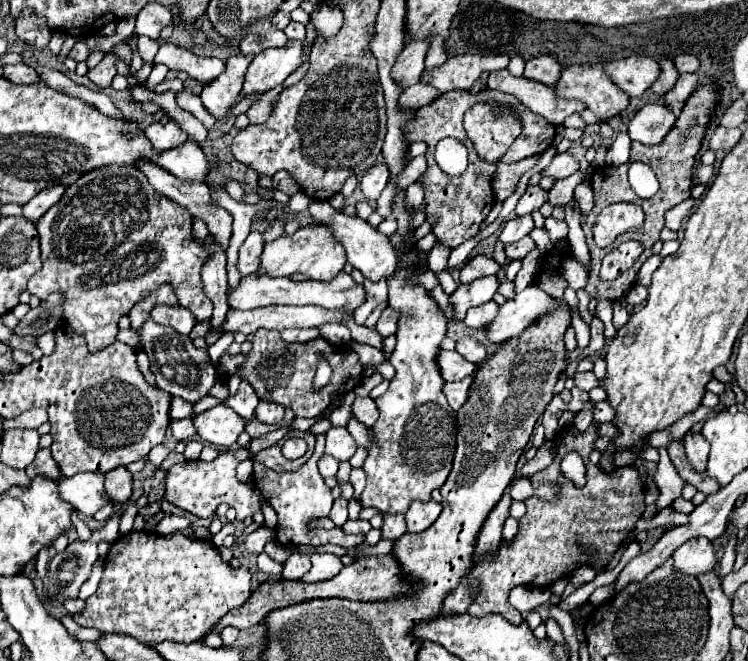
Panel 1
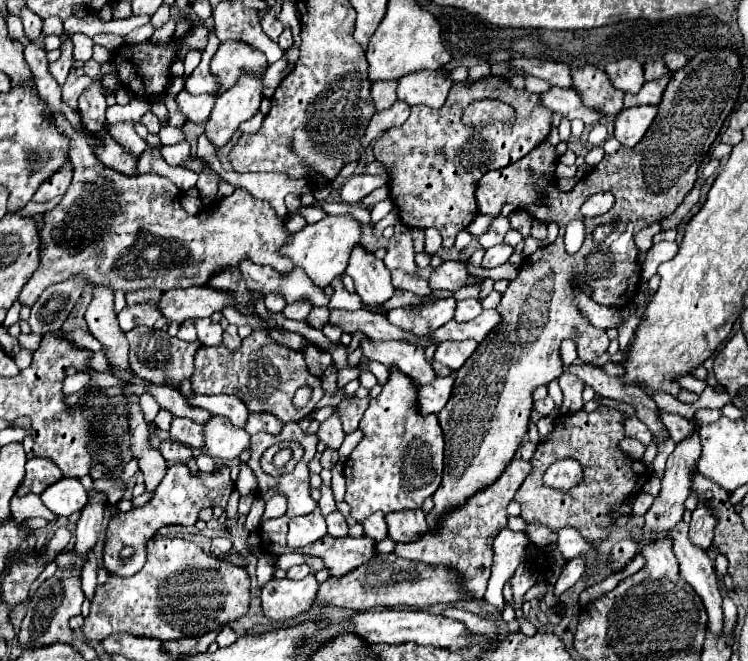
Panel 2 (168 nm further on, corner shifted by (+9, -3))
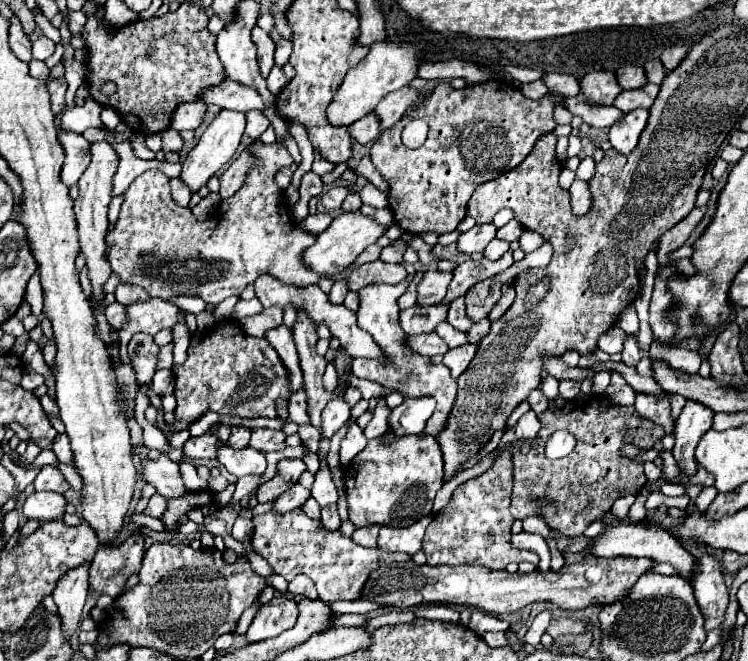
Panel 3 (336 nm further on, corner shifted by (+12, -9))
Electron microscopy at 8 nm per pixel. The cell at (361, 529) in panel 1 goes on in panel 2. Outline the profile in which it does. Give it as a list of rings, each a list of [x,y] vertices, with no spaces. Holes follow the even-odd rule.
[[[339,511],[331,513],[331,515],[329,515],[325,521],[327,521],[329,533],[331,533],[333,537],[345,537],[345,535],[349,533],[349,525],[347,525],[345,517],[343,517]]]

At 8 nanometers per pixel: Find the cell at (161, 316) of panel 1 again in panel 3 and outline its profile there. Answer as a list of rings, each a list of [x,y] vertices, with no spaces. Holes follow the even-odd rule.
[[[114,301],[114,303],[106,309],[106,319],[108,319],[108,323],[110,323],[112,327],[120,329],[120,327],[128,321],[128,317],[126,317],[126,307],[120,305],[118,301]]]

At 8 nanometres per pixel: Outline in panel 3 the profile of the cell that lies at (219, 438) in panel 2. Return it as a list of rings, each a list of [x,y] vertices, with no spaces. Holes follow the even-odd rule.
[[[222,445],[218,449],[218,461],[228,469],[228,473],[232,473],[236,477],[262,475],[266,471],[264,453],[260,453],[252,447],[236,451],[236,449],[230,449],[228,445]]]

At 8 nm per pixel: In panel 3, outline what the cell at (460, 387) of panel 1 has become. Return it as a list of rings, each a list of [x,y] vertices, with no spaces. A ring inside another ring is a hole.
[[[432,397],[404,399],[396,409],[390,411],[388,427],[396,437],[420,435],[424,431],[426,421],[434,413],[434,407],[436,401],[432,401]]]

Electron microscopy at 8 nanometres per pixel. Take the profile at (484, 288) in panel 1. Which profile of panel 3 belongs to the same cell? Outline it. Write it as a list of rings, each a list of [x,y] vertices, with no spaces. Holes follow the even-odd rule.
[[[414,305],[410,309],[400,311],[400,325],[406,331],[406,335],[422,335],[432,333],[434,327],[442,321],[446,321],[446,305],[432,305],[432,307],[420,307]]]

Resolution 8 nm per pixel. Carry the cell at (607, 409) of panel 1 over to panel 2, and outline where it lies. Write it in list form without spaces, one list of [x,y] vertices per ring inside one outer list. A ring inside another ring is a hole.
[[[697,409],[691,417],[693,423],[697,425],[703,425],[703,423],[711,423],[711,421],[717,421],[721,417],[721,411],[715,411],[715,409]]]

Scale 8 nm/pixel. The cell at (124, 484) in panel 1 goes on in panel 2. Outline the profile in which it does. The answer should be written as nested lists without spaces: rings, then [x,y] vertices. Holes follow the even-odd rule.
[[[91,489],[89,491],[89,503],[81,511],[81,519],[79,519],[77,531],[75,531],[75,537],[77,537],[75,551],[77,551],[77,555],[65,555],[65,553],[57,555],[55,561],[57,561],[59,567],[71,567],[71,565],[83,567],[83,559],[87,557],[87,551],[93,549],[93,545],[95,545],[95,541],[99,537],[99,531],[103,527],[105,507],[107,507],[105,491]]]

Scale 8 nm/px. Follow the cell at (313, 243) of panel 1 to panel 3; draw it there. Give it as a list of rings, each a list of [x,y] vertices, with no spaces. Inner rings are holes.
[[[360,211],[356,213],[340,213],[332,225],[318,235],[316,243],[304,251],[304,263],[320,273],[320,275],[336,275],[340,271],[344,271],[346,267],[350,267],[354,263],[354,259],[372,243],[376,243],[382,235],[386,233],[386,227],[382,227],[378,221],[362,215]]]

